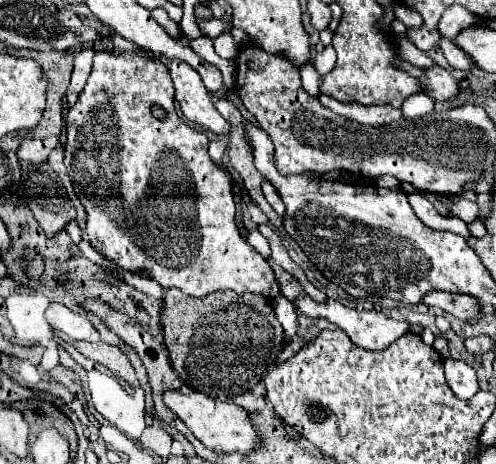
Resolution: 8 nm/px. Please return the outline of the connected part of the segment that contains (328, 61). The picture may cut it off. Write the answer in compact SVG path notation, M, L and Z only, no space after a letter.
M327 46L321 54L317 54L315 60L313 60L313 66L321 76L325 76L335 66L335 50L333 50L333 46Z

